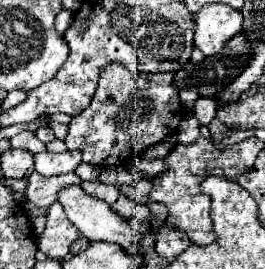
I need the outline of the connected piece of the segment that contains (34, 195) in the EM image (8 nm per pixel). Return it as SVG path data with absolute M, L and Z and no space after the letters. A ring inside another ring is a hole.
M33 172L29 176L27 202L39 208L49 208L57 200L57 192L61 190L61 186L69 186L69 184L81 184L81 178L77 174L45 178L39 172Z

